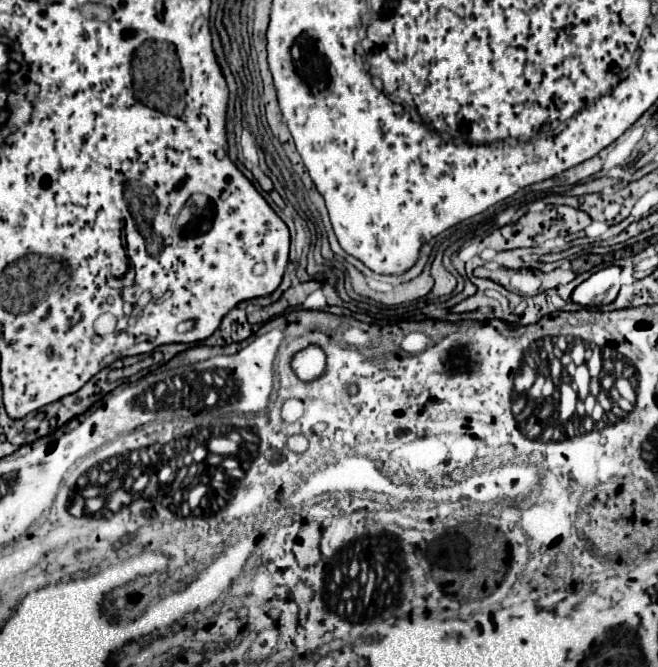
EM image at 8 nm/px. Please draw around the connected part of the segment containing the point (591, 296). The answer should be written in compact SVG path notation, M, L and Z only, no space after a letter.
M609 266L595 272L585 282L581 282L571 292L571 300L585 308L611 304L619 294L619 286L621 286L621 268Z

